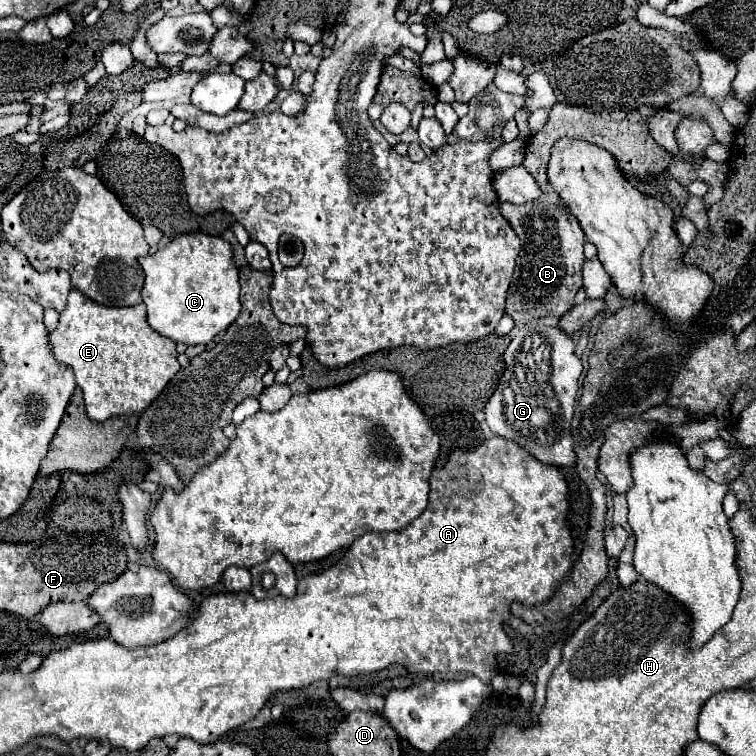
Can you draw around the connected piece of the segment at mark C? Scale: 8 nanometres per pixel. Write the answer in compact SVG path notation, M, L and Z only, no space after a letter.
M205 233L177 235L173 241L169 241L167 247L153 255L141 257L139 263L145 271L145 285L141 293L143 303L147 305L147 321L163 337L185 345L207 345L219 331L227 329L239 317L239 269L233 263L233 247L225 239Z

